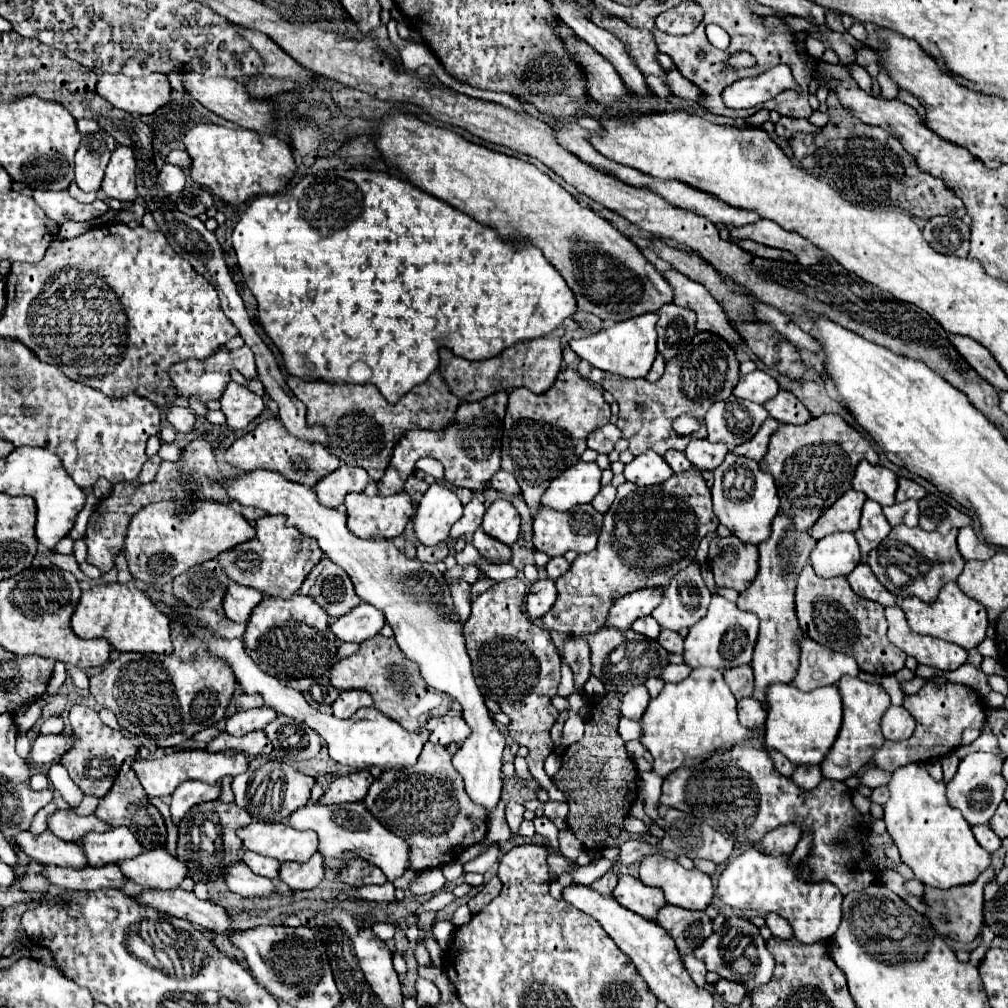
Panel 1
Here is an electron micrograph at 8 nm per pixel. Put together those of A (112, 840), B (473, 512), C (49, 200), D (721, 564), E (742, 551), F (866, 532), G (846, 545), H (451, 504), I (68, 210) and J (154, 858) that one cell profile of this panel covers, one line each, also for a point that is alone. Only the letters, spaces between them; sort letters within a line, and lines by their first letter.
A
B
C I
D E
F
G
H
J

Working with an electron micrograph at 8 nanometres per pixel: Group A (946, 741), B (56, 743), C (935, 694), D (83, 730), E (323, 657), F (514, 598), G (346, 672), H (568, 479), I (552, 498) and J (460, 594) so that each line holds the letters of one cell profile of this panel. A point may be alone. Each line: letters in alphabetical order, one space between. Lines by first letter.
A C
B
D
E
F
G
H I
J

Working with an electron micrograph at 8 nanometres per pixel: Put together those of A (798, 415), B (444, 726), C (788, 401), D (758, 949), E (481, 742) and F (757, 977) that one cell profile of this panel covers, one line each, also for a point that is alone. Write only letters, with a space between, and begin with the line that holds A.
A C
B
D F
E

